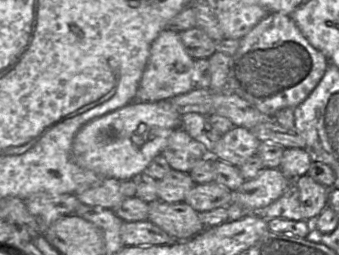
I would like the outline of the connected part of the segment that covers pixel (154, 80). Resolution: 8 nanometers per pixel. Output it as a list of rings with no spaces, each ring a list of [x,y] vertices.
[[[170,29],[162,30],[151,43],[135,101],[158,102],[195,89],[194,63],[195,59],[184,49],[179,33]]]

